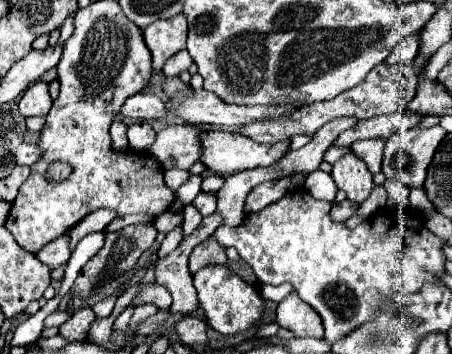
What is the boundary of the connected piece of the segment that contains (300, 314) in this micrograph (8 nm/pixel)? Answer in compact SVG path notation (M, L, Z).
M292 292L288 298L284 298L278 304L276 320L278 320L278 326L292 330L296 338L302 338L302 336L322 338L324 336L320 314L316 314L314 308L308 308L308 304L304 304L296 296L296 292Z

